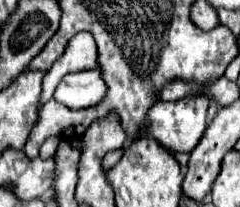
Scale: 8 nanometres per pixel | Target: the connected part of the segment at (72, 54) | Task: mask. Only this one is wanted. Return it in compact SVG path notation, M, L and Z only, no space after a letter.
M79 32L75 38L71 38L65 54L51 66L51 70L43 78L41 102L47 102L53 98L53 92L65 74L97 68L97 58L99 58L97 44L89 32Z

